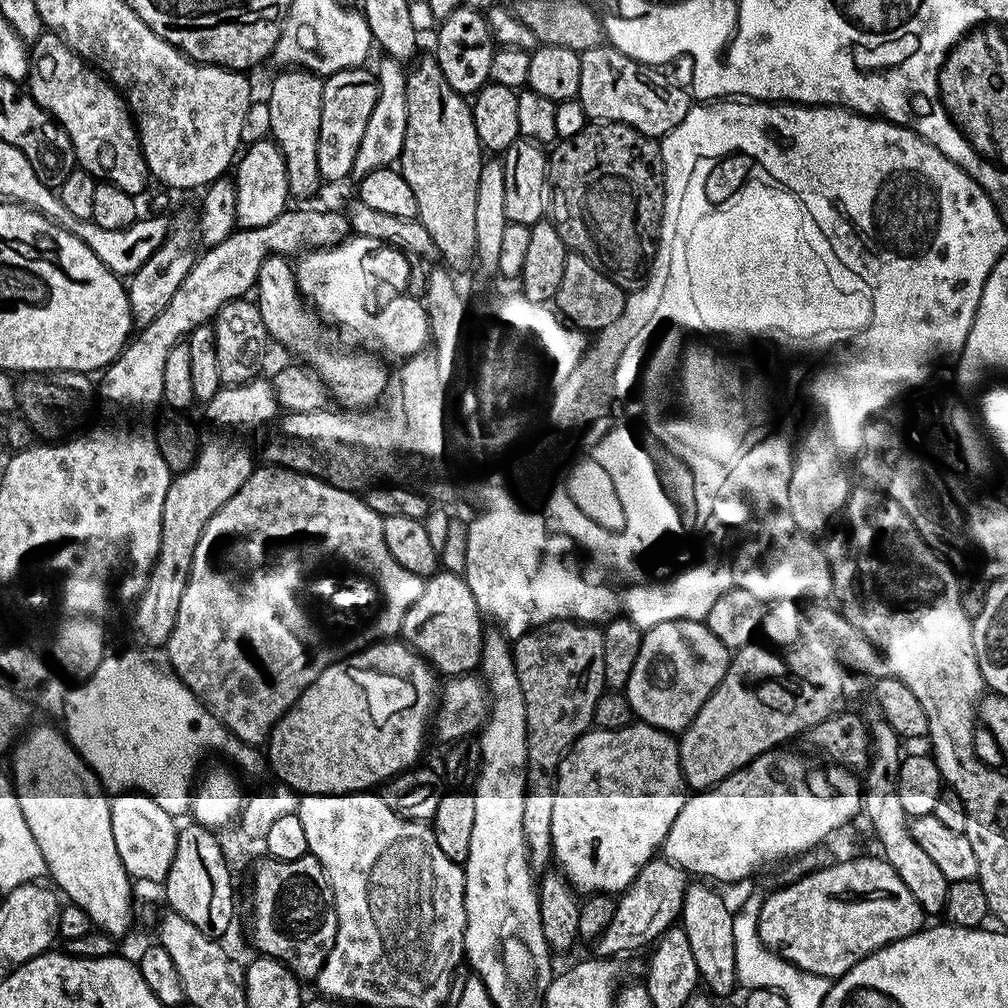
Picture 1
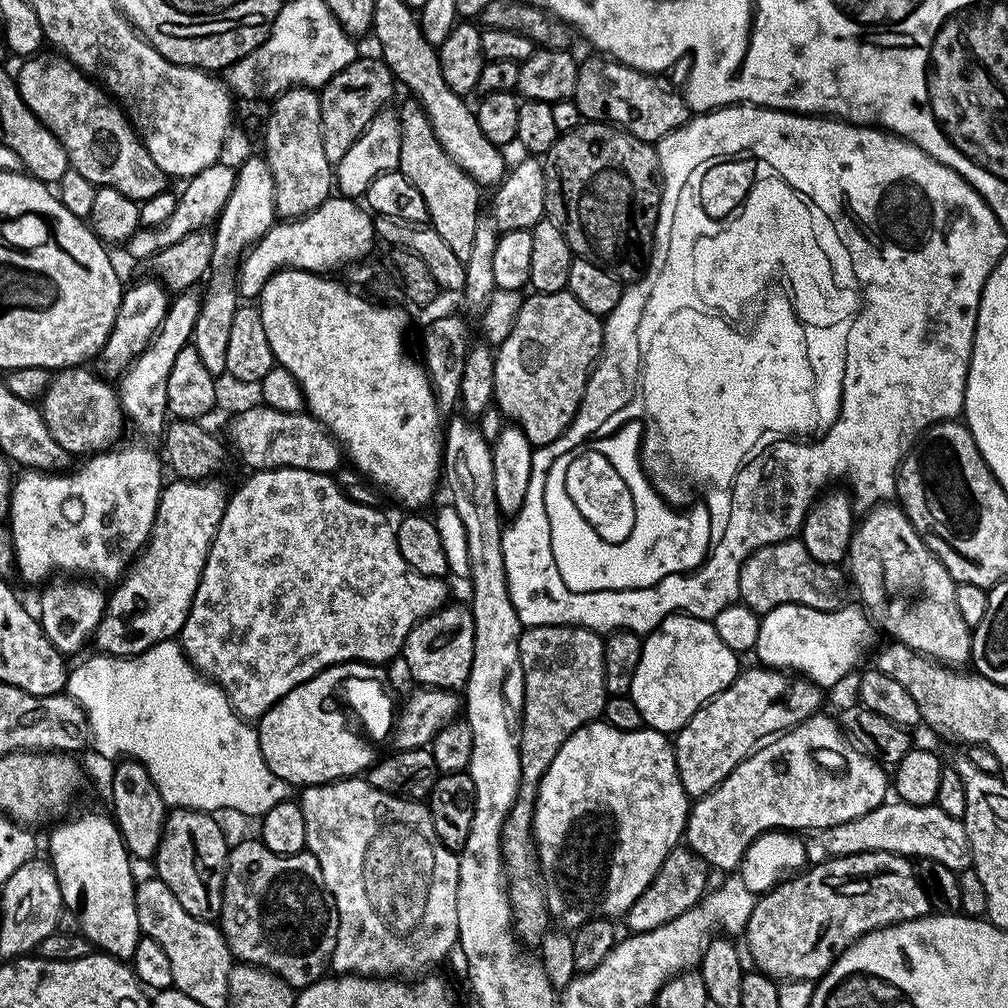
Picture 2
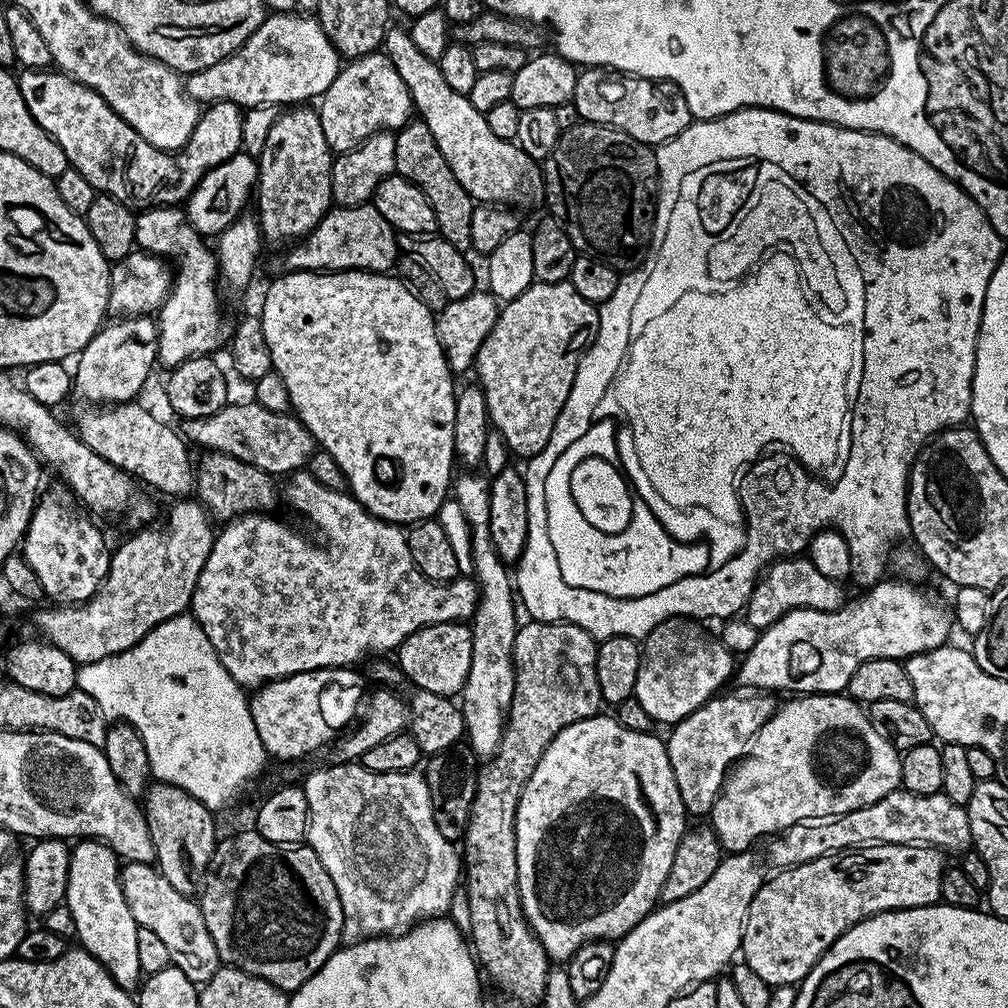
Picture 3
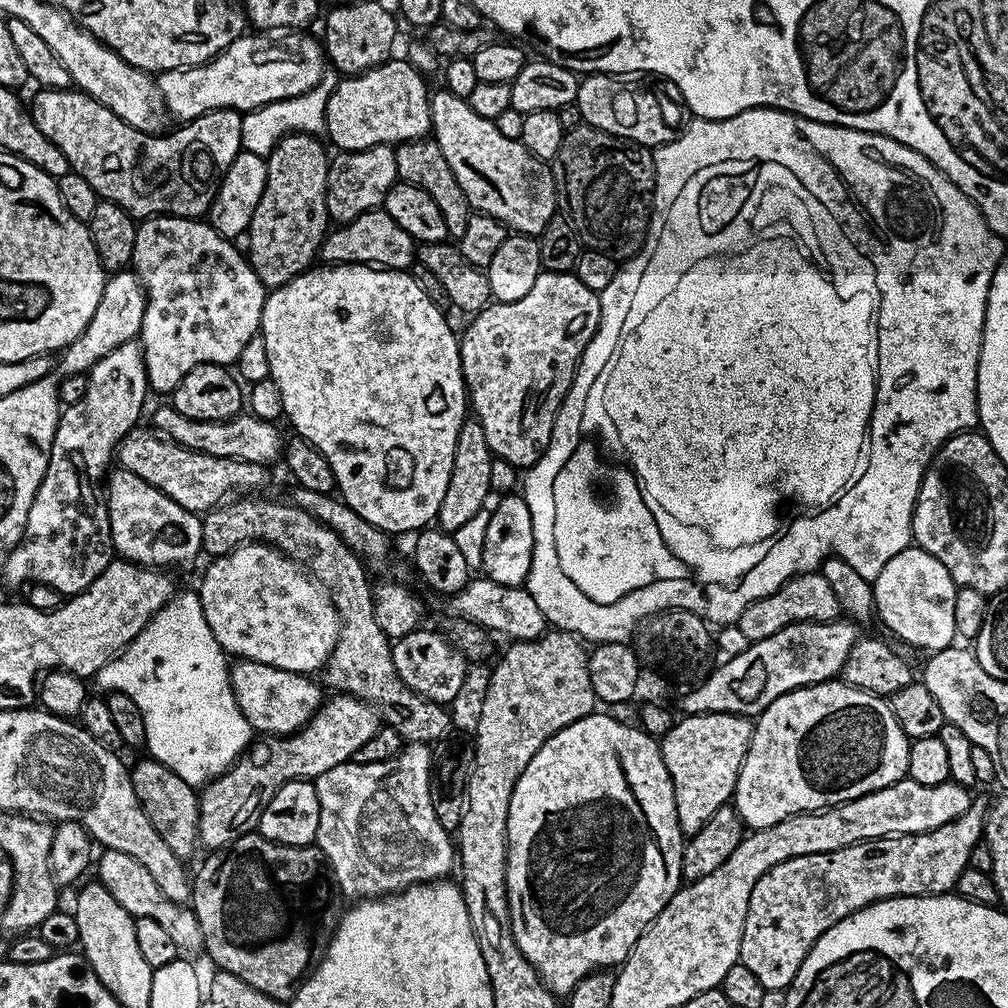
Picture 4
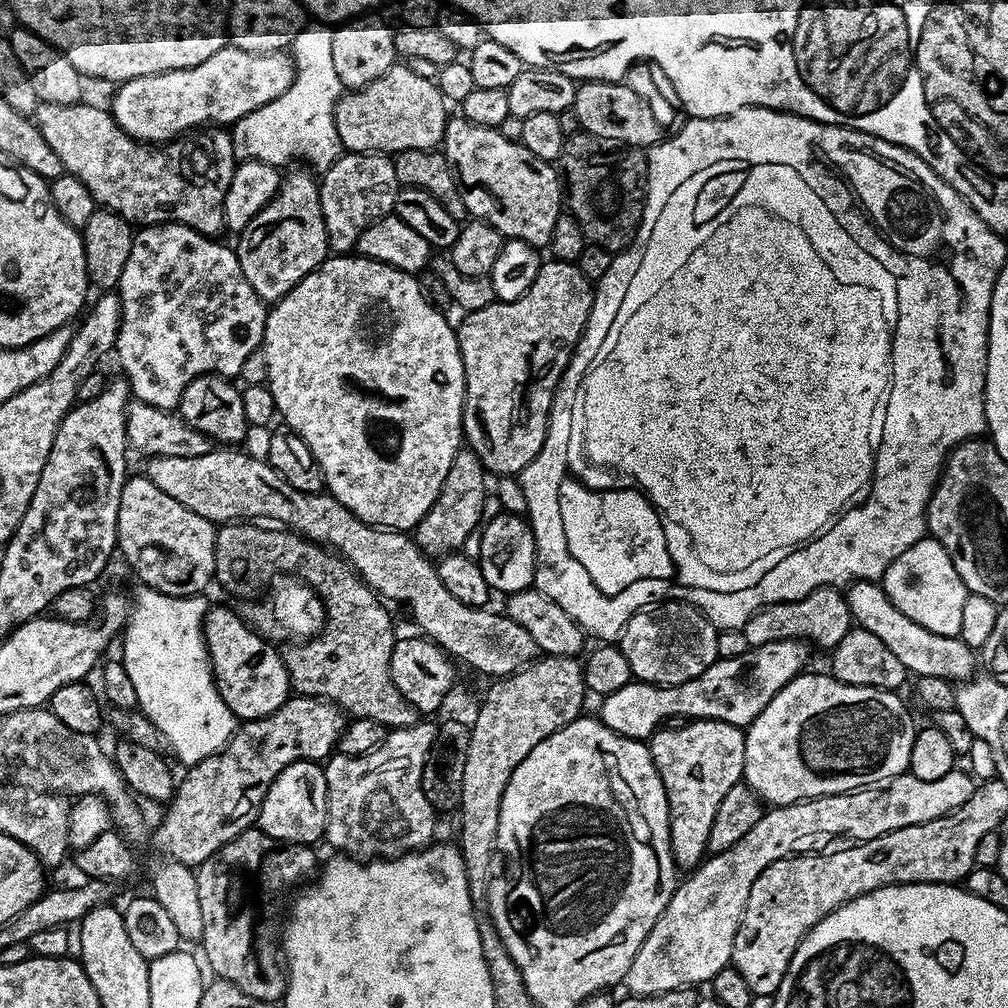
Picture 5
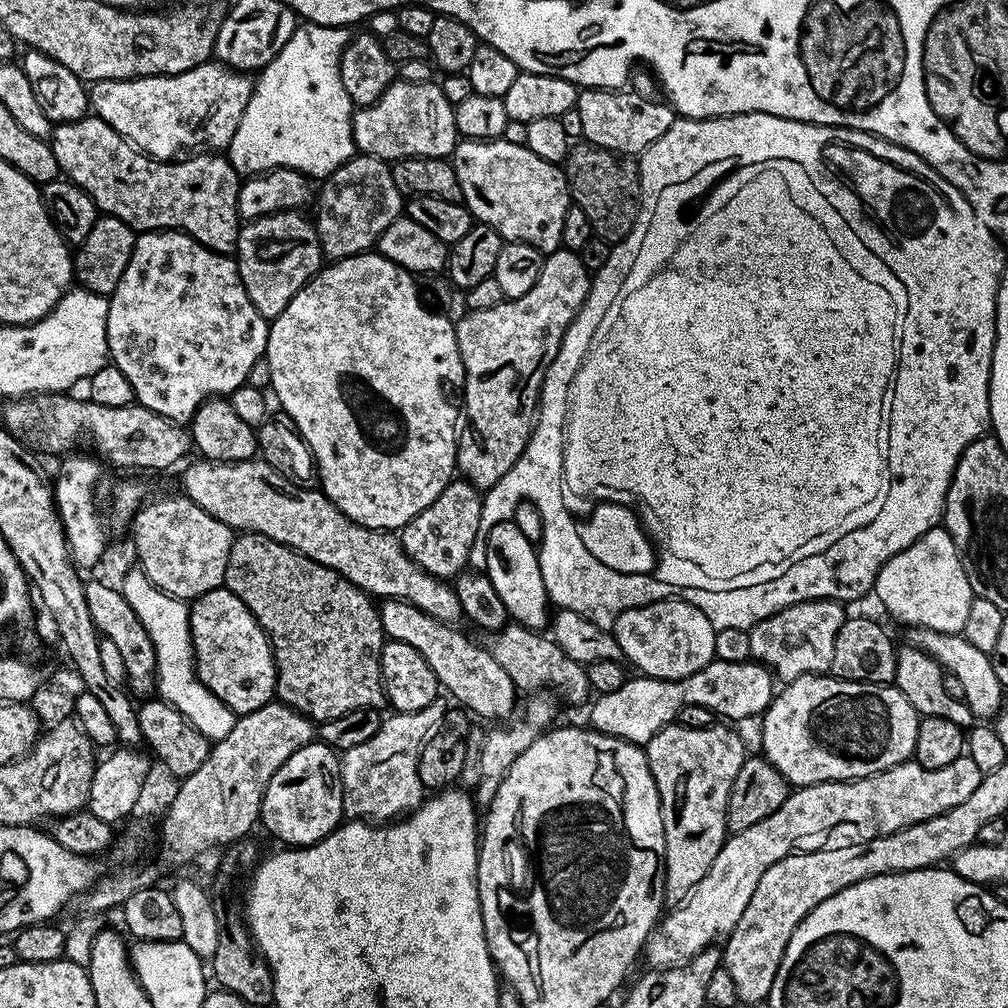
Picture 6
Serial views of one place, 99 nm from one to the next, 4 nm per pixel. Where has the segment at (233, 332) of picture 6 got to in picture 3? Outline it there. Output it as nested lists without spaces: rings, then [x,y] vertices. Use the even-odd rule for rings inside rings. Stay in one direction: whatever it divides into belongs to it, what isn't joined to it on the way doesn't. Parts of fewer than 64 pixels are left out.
[[[176,206],[141,211],[135,222],[135,238],[139,251],[159,256],[174,265],[172,288],[158,313],[160,337],[157,361],[165,364],[165,369],[171,370],[195,356],[216,354],[223,344],[225,347],[226,328],[224,332],[215,251],[209,245],[208,248],[204,245],[207,244],[205,237],[194,231],[185,213]]]

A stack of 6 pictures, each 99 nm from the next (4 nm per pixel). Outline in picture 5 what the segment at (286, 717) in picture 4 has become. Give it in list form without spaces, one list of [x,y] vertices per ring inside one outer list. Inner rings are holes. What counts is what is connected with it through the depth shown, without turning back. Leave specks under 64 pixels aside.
[[[209,607],[208,614],[204,618],[204,641],[208,647],[208,659],[212,662],[212,670],[216,678],[216,689],[222,702],[226,702],[232,715],[240,722],[264,720],[274,714],[290,697],[288,667],[284,665],[283,655],[279,651],[276,653],[267,644],[269,641],[251,623],[249,624],[232,608]]]

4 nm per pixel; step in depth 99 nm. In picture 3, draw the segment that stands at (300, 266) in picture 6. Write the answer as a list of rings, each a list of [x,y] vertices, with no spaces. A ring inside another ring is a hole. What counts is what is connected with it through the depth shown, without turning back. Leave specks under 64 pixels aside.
[[[292,106],[277,115],[270,134],[266,134],[266,146],[262,146],[258,157],[260,173],[256,179],[254,204],[260,207],[260,235],[265,241],[287,245],[299,241],[318,226],[318,222],[333,207],[332,161],[334,153],[328,147],[326,134],[322,134],[319,111],[312,106]]]

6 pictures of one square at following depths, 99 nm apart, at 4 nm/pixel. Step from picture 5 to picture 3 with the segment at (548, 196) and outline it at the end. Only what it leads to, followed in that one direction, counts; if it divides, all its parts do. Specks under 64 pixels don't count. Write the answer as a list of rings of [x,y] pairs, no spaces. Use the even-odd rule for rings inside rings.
[[[389,27],[382,51],[394,62],[398,74],[402,74],[402,82],[406,82],[406,90],[410,90],[415,115],[430,126],[430,134],[434,134],[434,142],[438,142],[438,150],[442,150],[446,162],[450,162],[454,178],[462,182],[473,201],[511,206],[516,210],[536,208],[539,204],[541,207],[545,203],[541,165],[531,160],[515,142],[497,138],[490,131],[487,115],[474,110],[467,95],[450,88],[442,78],[439,63],[426,58],[426,54],[414,46],[414,38],[410,38],[407,30]]]

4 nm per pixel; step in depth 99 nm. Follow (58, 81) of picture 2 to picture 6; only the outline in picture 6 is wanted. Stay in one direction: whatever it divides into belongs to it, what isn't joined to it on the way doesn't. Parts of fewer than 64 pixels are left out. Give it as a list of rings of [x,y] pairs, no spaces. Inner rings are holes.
[[[95,114],[83,116],[78,122],[66,122],[65,124],[57,124],[53,127],[50,143],[54,150],[54,158],[58,158],[58,166],[61,173],[72,183],[84,191],[90,199],[96,203],[97,209],[105,216],[113,216],[114,218],[122,218],[122,222],[126,222],[126,226],[135,228],[137,233],[159,232],[161,230],[175,230],[184,232],[188,236],[193,236],[199,244],[205,244],[207,248],[211,248],[214,252],[222,252],[225,254],[235,253],[236,239],[240,236],[242,221],[240,211],[238,210],[238,194],[240,193],[240,185],[242,183],[241,173],[234,170],[234,166],[228,161],[227,155],[213,154],[211,151],[204,150],[199,154],[189,155],[187,158],[176,158],[173,160],[153,160],[150,156],[145,156],[140,149],[129,144],[123,136],[118,135],[115,130],[110,127],[104,120]]]

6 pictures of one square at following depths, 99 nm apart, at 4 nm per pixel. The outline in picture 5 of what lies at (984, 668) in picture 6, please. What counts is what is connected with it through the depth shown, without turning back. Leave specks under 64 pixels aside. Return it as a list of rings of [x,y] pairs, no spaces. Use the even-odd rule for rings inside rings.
[[[857,580],[847,585],[846,595],[853,621],[859,627],[878,634],[880,641],[894,653],[894,658],[898,658],[898,662],[902,662],[902,666],[907,668],[913,677],[933,676],[964,682],[977,671],[978,660],[977,657],[976,660],[972,657],[975,656],[973,649],[964,645],[959,636],[934,634],[934,630],[926,630],[926,626],[906,618],[906,614],[902,614],[902,610],[894,606],[894,602],[879,583]]]

